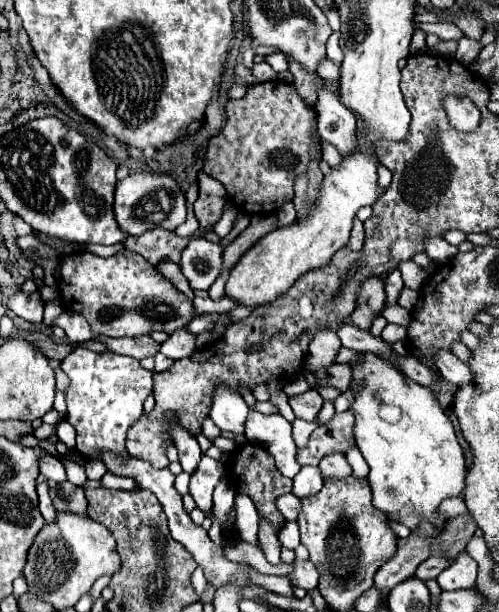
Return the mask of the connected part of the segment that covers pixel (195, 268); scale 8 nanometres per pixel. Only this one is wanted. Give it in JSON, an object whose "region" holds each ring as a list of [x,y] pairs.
{"region":[[[194,239],[182,251],[182,273],[194,289],[210,289],[216,277],[222,273],[224,247],[206,239]]]}

